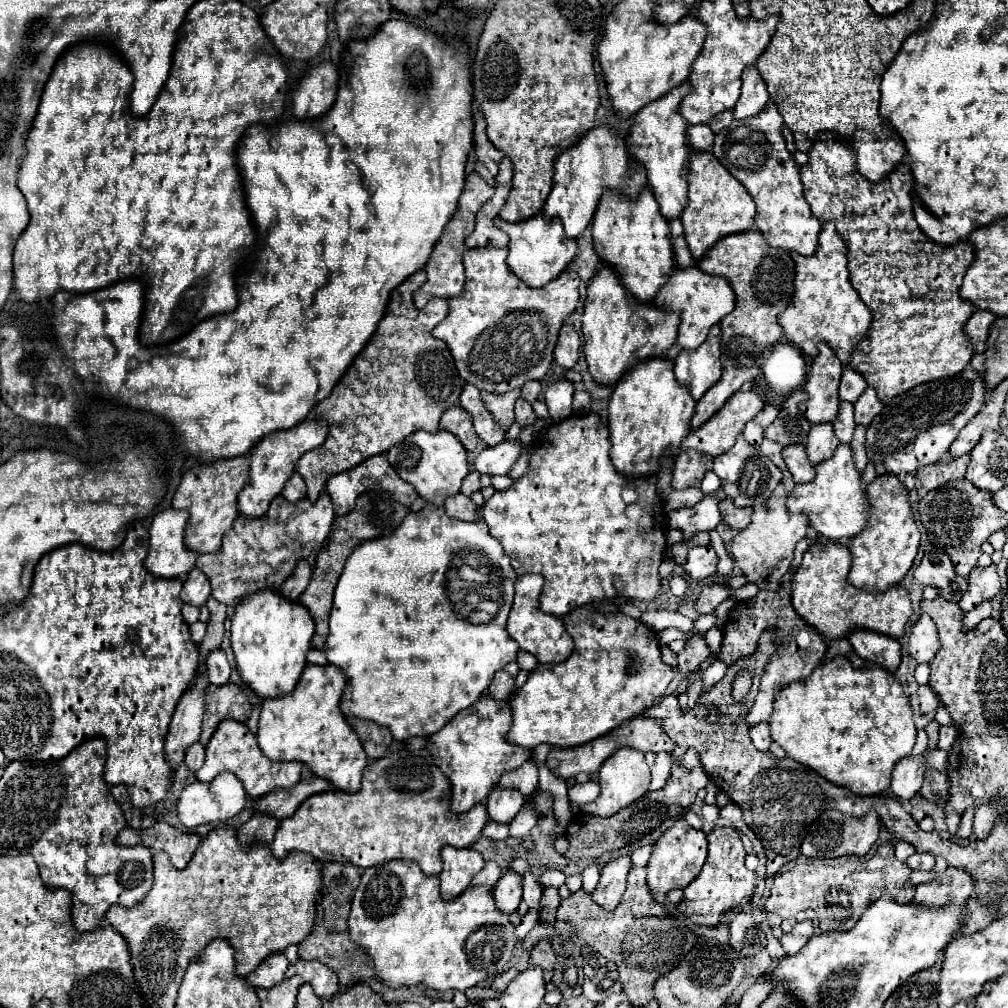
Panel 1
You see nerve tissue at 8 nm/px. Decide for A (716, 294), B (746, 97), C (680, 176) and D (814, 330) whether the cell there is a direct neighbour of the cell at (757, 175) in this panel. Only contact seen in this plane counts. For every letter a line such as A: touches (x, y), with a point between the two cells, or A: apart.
A: apart
B: touches (752, 115)
C: apart
D: touches (816, 246)

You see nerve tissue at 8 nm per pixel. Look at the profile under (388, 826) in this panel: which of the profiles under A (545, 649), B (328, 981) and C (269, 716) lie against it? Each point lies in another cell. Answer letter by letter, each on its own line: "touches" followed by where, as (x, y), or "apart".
A: apart
B: apart
C: touches (360, 782)

